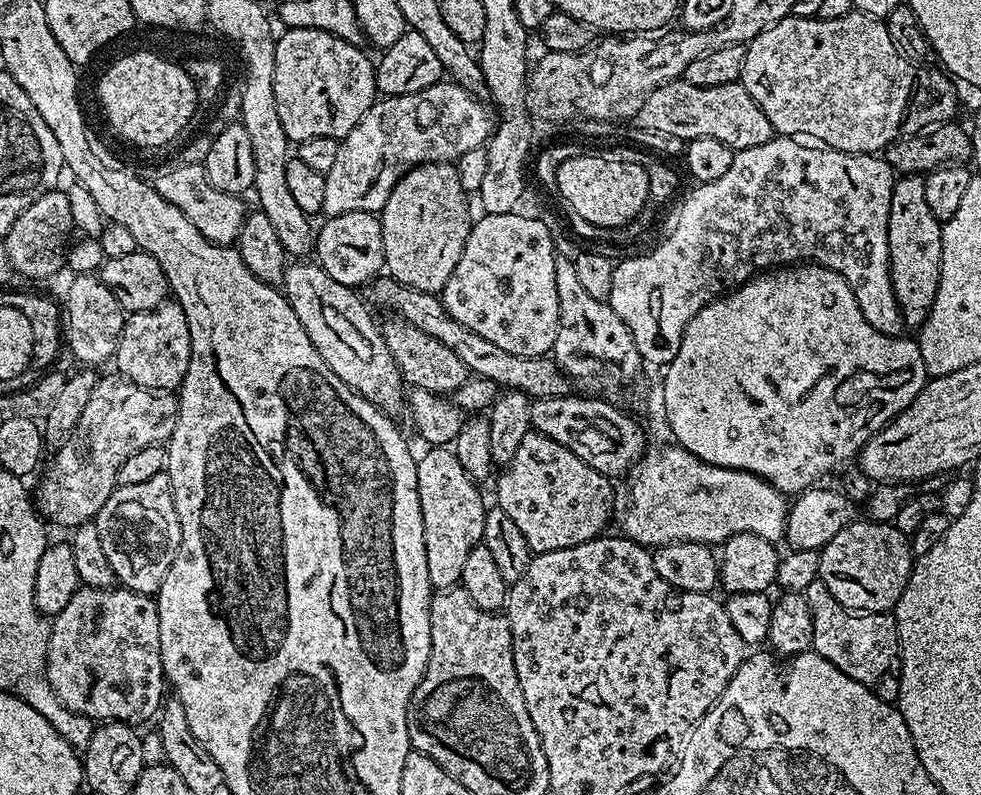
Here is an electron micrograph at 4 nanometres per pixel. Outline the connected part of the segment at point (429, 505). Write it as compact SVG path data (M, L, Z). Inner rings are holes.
M432 446L428 453L416 461L418 474L418 498L422 506L424 541L426 542L426 570L430 574L433 589L455 588L466 567L470 550L484 538L484 513L486 503L480 497L477 481L462 470L455 452L448 446Z

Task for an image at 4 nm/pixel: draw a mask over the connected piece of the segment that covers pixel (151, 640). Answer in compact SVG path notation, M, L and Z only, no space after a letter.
M81 586L74 598L66 602L66 610L62 610L51 621L46 675L48 685L56 691L67 708L89 716L92 720L117 720L123 724L140 726L143 720L148 720L151 716L153 719L159 713L166 696L155 599L152 596L143 596L140 592L131 592L123 586Z

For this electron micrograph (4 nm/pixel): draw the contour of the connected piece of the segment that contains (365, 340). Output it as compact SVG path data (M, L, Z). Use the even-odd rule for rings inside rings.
M292 262L284 269L284 282L282 291L287 296L294 314L298 314L298 322L310 334L310 342L314 342L314 350L322 354L326 366L346 382L362 398L366 398L373 406L385 414L396 414L399 408L406 404L406 385L404 376L398 370L398 362L394 362L394 354L386 346L381 325L371 316L369 305L362 299L361 293L356 288L342 286L342 282L334 282L326 270L322 270L319 263L304 264L308 262Z

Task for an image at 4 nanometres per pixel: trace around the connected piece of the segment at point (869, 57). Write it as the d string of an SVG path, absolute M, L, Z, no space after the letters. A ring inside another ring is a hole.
M853 10L842 18L830 18L829 20L818 20L811 16L790 15L779 20L774 26L762 30L762 34L758 34L753 40L748 41L745 47L744 65L742 66L739 83L744 85L744 89L750 94L750 98L754 98L754 102L758 102L762 114L766 114L766 118L770 118L773 133L793 138L811 138L823 147L833 148L839 152L880 154L895 140L905 136L915 136L917 132L925 131L937 124L949 123L955 117L952 115L956 112L955 86L957 87L957 85L943 71L940 72L935 72L932 66L917 67L912 61L906 59L894 46L883 19L867 16Z

